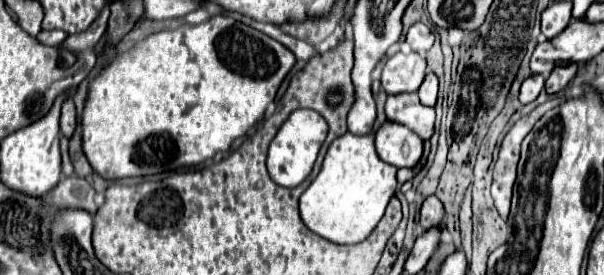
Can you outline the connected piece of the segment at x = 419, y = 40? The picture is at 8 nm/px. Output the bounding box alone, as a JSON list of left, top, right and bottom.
[407,23,435,55]

